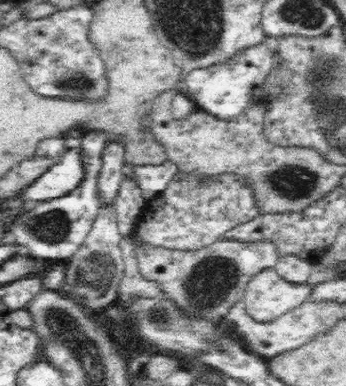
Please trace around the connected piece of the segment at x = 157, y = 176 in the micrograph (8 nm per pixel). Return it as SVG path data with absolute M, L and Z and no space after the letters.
M166 163L162 167L136 167L134 172L138 176L137 185L141 189L142 198L148 203L156 199L174 179L177 169Z

